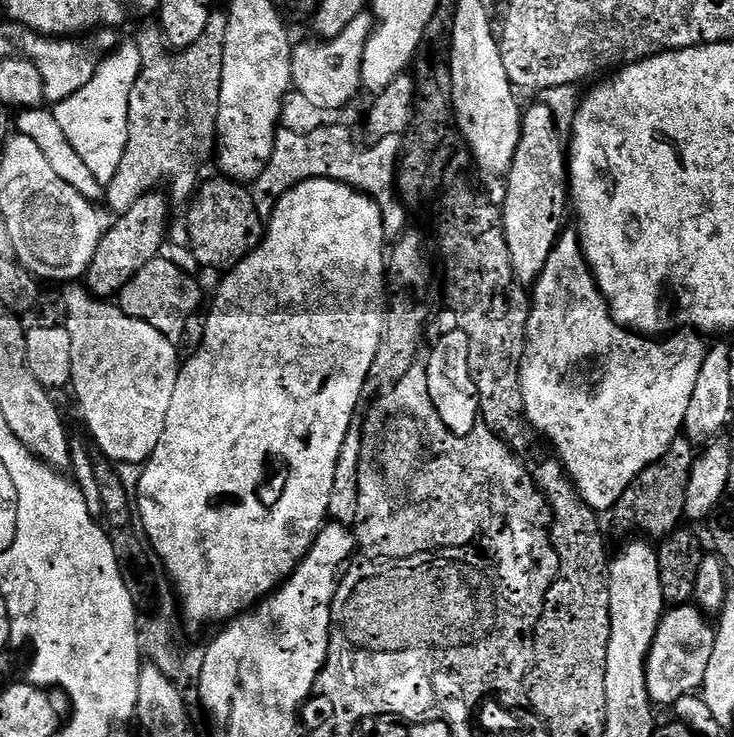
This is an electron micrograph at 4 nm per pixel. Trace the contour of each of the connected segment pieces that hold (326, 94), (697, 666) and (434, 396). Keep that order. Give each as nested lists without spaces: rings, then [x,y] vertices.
[[[365,10],[362,14],[358,14],[354,18],[354,22],[350,22],[350,26],[346,26],[346,30],[342,30],[342,34],[338,34],[332,40],[324,40],[316,42],[320,44],[300,44],[297,43],[292,49],[292,82],[295,91],[300,91],[300,96],[312,108],[317,108],[320,112],[336,112],[339,108],[344,108],[359,92],[362,92],[360,79],[362,78],[362,58],[366,50],[366,42],[368,35],[374,27],[374,17],[371,11]]]
[[[691,603],[665,611],[648,655],[648,695],[653,705],[675,706],[678,698],[693,695],[703,685],[715,638],[716,629],[709,617]]]
[[[451,331],[433,346],[432,353],[426,357],[428,385],[434,410],[438,410],[442,422],[454,434],[467,436],[480,420],[480,399],[474,386],[474,378],[470,378],[470,342],[464,332]]]

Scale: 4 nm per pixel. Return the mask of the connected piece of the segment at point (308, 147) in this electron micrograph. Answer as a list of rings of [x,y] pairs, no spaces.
[[[340,124],[329,128],[316,128],[313,132],[277,131],[272,157],[262,170],[260,177],[251,185],[250,191],[254,202],[260,208],[261,216],[271,216],[282,194],[289,192],[307,180],[333,180],[339,184],[349,184],[357,192],[369,196],[382,214],[385,241],[395,242],[409,227],[409,209],[399,192],[396,191],[396,164],[400,160],[399,136],[387,136],[369,143],[369,148],[356,144],[356,140]]]

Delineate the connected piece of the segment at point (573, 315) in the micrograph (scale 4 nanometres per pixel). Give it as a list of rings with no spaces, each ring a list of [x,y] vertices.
[[[565,230],[560,234],[560,241],[554,246],[550,258],[546,258],[546,270],[536,279],[531,289],[530,311],[528,313],[528,329],[524,339],[524,361],[522,362],[522,398],[524,399],[524,413],[541,437],[544,436],[556,447],[555,455],[558,457],[564,469],[568,472],[568,479],[575,484],[580,496],[598,514],[615,509],[616,503],[622,498],[622,494],[635,480],[642,470],[646,470],[681,435],[686,418],[686,406],[690,406],[690,394],[694,394],[694,386],[698,383],[698,370],[702,370],[706,344],[703,344],[699,335],[688,330],[681,330],[667,338],[649,338],[641,333],[633,332],[616,321],[608,308],[596,279],[592,277],[592,269],[588,267],[588,260],[584,256],[584,248],[580,245],[580,237],[575,231]]]

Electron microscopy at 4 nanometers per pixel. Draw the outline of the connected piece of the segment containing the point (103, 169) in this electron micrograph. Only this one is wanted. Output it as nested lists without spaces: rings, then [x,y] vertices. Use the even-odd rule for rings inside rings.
[[[134,42],[121,43],[115,52],[104,58],[94,78],[90,78],[90,82],[86,82],[78,94],[66,98],[54,108],[58,126],[62,126],[62,134],[66,134],[70,146],[78,150],[78,155],[82,162],[86,162],[94,178],[98,178],[98,182],[105,186],[114,178],[114,174],[118,174],[118,166],[122,166],[122,154],[126,154],[130,90],[134,90],[134,82],[138,82],[141,66],[140,47]]]

